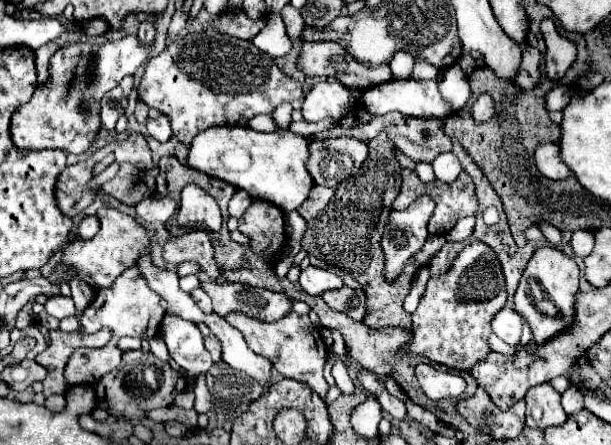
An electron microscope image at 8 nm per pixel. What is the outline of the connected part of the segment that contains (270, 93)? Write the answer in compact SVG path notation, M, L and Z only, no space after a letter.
M207 29L201 39L185 35L169 43L157 57L151 57L137 87L137 95L147 107L155 107L167 115L173 135L187 145L207 127L237 125L239 119L273 113L277 105L301 99L303 85L297 79L285 77L275 59L259 51L251 41L219 35L215 29Z

